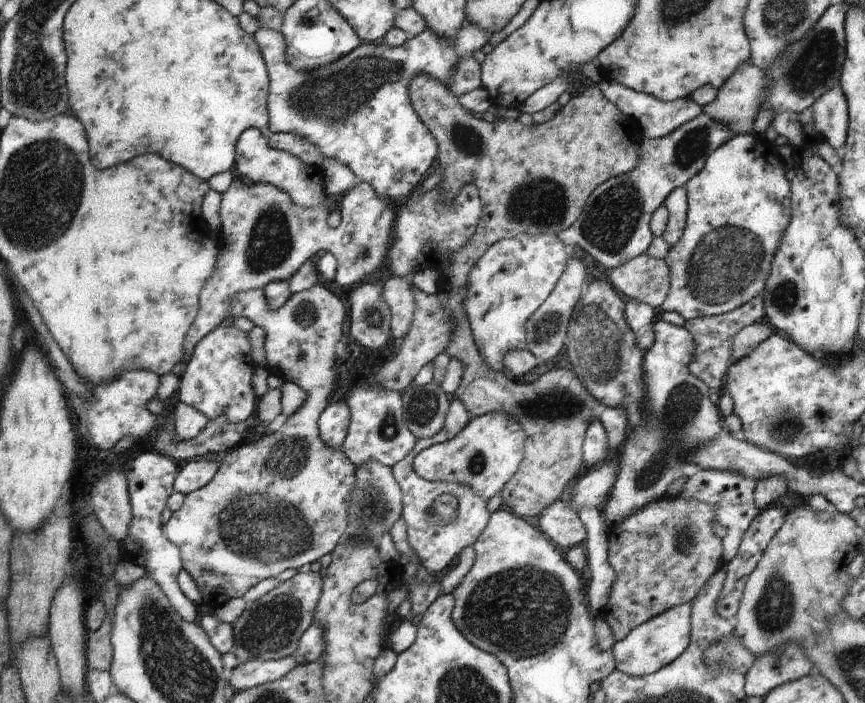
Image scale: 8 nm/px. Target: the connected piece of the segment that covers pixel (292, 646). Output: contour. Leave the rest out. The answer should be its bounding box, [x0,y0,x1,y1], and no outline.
[231,573,322,663]

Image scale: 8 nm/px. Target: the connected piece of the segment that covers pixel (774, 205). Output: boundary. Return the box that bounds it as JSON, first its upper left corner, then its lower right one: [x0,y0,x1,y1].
[658,135,791,320]

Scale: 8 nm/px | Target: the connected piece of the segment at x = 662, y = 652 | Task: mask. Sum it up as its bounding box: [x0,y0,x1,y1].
[612,602,692,677]

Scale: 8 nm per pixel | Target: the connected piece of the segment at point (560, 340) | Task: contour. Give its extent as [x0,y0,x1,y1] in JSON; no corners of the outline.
[526,255,588,362]

